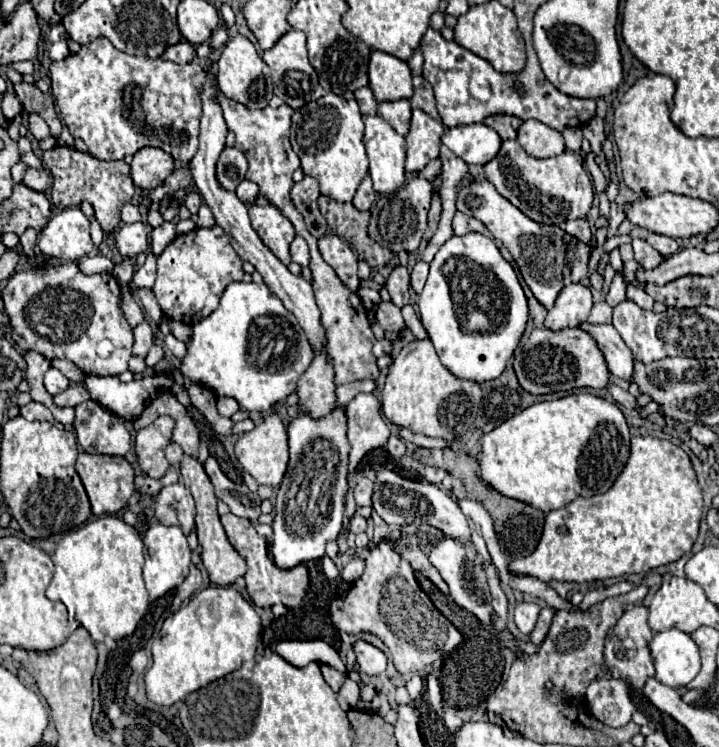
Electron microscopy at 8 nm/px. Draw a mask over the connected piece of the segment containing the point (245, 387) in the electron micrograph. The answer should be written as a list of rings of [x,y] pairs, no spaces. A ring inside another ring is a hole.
[[[232,282],[222,298],[220,306],[204,320],[192,326],[192,342],[182,360],[182,374],[192,382],[210,388],[216,396],[234,398],[240,408],[248,412],[266,412],[276,402],[284,400],[296,390],[296,382],[312,362],[312,348],[304,330],[282,304],[282,300],[268,290],[266,284],[256,282]]]

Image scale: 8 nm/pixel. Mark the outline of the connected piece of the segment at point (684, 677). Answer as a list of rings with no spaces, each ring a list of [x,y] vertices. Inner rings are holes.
[[[676,628],[656,632],[650,642],[650,654],[658,680],[674,690],[690,684],[700,670],[698,646]]]

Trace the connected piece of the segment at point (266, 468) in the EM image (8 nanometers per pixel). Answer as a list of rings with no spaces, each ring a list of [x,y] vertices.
[[[278,414],[266,416],[260,426],[256,426],[252,432],[240,436],[236,442],[236,458],[244,466],[244,470],[252,474],[252,478],[258,484],[280,486],[280,480],[284,478],[284,472],[288,466],[288,432],[286,432],[280,416]]]

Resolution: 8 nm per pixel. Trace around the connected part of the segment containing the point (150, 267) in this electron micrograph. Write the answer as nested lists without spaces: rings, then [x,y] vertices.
[[[153,253],[147,254],[146,262],[137,269],[130,282],[130,290],[132,288],[152,288],[154,285],[157,268],[156,268],[157,257]]]

